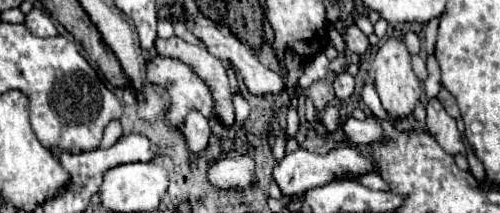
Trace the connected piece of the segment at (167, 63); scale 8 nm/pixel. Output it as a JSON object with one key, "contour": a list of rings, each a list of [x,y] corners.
{"contour":[[[155,57],[153,61],[149,61],[147,65],[147,79],[151,83],[157,83],[161,87],[165,87],[171,95],[171,109],[169,113],[165,115],[167,119],[167,125],[173,125],[173,127],[183,127],[185,123],[185,115],[191,111],[191,109],[197,109],[201,111],[205,117],[209,117],[211,121],[211,129],[217,137],[225,135],[225,127],[211,115],[211,109],[213,109],[213,99],[211,99],[211,91],[209,87],[179,59],[169,59],[169,57]]]}

